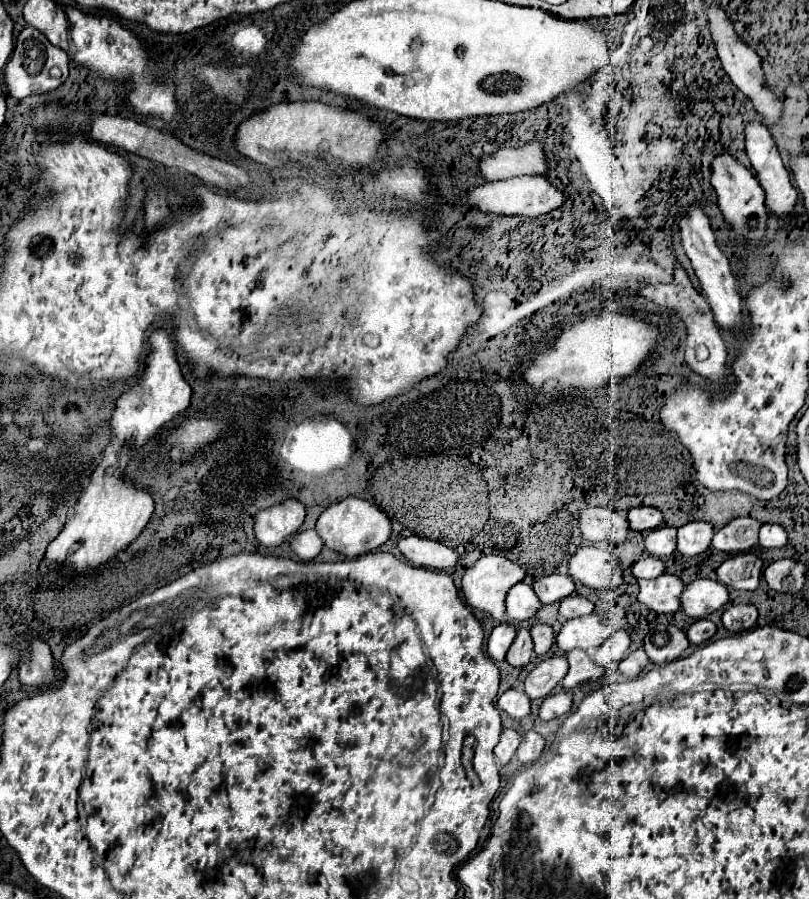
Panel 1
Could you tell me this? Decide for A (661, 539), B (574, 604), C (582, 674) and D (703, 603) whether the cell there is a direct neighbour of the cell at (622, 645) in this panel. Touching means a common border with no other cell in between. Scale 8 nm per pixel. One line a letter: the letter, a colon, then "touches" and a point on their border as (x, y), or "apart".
A: apart
B: apart
C: touches (597, 664)
D: apart

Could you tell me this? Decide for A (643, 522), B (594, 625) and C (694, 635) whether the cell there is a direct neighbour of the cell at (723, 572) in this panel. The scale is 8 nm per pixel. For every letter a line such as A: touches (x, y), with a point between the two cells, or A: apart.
A: apart
B: apart
C: apart

